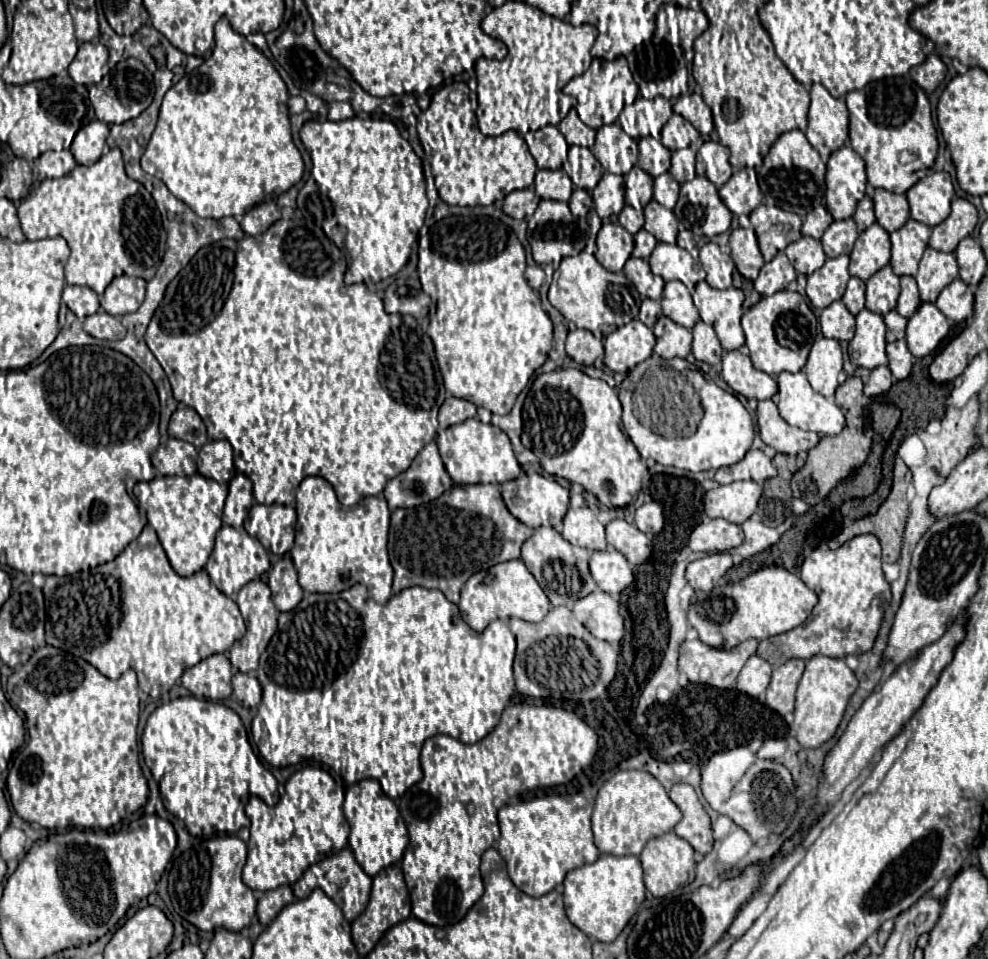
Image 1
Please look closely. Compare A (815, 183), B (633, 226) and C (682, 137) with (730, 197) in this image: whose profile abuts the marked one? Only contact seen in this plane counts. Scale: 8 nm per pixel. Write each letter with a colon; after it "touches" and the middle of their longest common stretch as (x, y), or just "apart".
A: touches (759, 187)
B: apart
C: apart

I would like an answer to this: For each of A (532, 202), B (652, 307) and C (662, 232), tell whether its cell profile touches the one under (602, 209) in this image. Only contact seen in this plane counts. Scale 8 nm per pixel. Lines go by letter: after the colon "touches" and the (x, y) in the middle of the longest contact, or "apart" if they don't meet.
A: apart
B: apart
C: apart

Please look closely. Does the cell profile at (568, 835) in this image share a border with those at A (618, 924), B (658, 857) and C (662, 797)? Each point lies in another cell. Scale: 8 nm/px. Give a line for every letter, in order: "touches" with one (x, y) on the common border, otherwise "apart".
A: touches (577, 868)
B: apart
C: touches (592, 831)

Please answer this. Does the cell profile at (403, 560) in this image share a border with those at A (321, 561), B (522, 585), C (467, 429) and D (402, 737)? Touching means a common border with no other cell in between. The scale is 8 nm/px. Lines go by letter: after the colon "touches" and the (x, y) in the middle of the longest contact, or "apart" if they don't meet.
A: touches (388, 554)
B: touches (482, 570)
C: touches (477, 484)
D: touches (427, 588)

